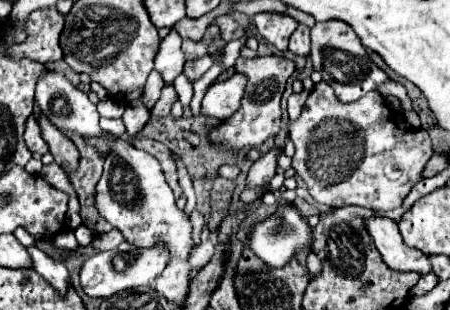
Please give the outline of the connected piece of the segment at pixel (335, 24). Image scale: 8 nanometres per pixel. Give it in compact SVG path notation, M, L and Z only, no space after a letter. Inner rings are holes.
M328 20L328 22L316 22L312 28L312 50L310 58L314 64L314 70L322 74L322 80L330 82L340 102L354 102L368 94L370 90L376 90L380 84L388 80L388 74L380 70L370 58L358 36L352 32L352 28L342 20Z

